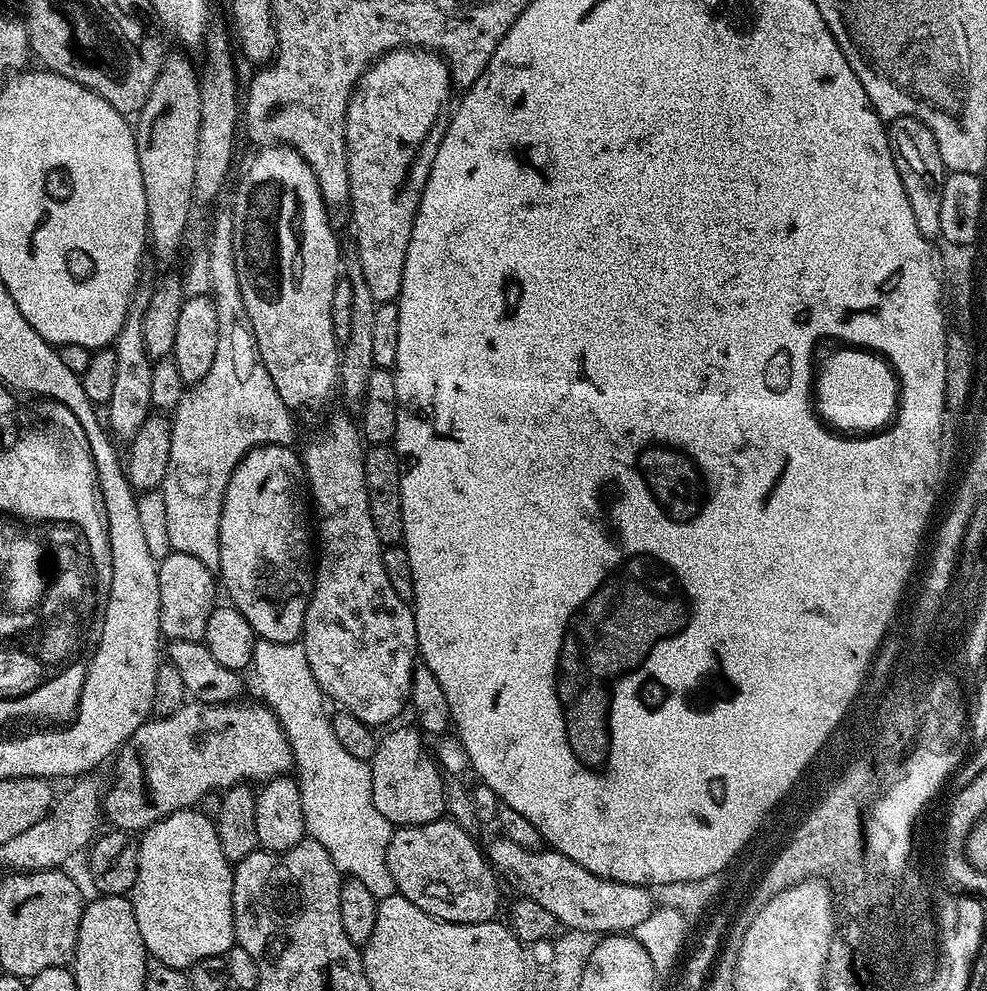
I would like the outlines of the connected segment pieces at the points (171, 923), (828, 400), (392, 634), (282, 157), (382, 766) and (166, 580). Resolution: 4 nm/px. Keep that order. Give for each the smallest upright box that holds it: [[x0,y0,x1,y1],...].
[[130,807,236,970],[808,332,904,444],[302,415,418,725],[230,144,342,410],[370,727,445,826],[156,551,218,641]]

